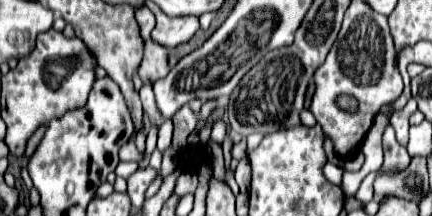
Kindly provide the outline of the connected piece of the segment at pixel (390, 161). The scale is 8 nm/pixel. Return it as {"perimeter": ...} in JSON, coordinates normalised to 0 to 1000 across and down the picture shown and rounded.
{"perimeter":[[[896,574],[891,611],[887,611],[887,704],[891,704],[891,759],[887,778],[910,778],[910,759],[928,759],[928,787],[938,787],[947,769],[947,704],[942,685],[933,685],[919,648],[914,648],[914,611],[910,593]]]}

